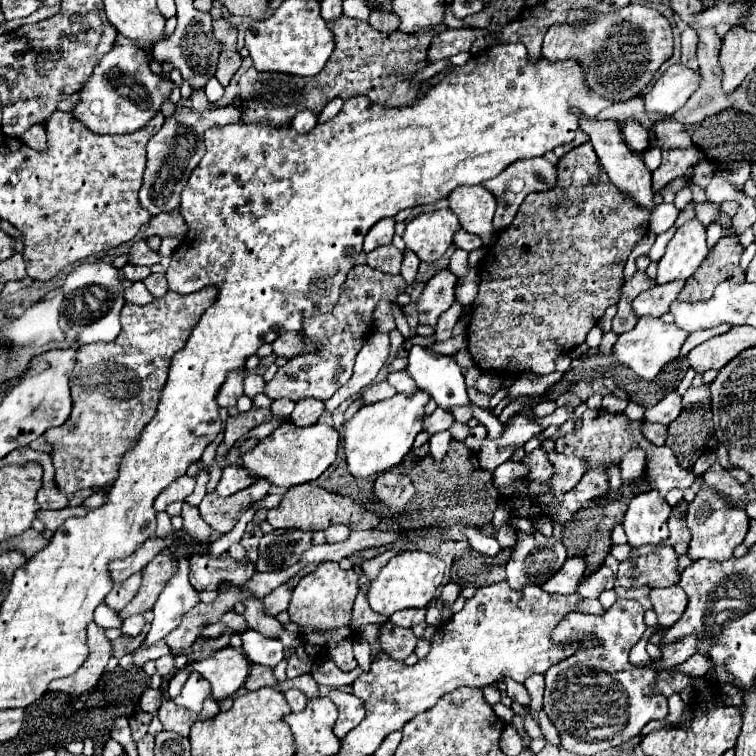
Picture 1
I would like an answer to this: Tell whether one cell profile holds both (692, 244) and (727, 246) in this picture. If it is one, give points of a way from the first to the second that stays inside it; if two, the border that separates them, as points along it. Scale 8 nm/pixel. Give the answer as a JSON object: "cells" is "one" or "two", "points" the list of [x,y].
{"cells":"two","points":[[686,281],[691,276],[695,275],[695,272],[699,269],[699,266],[701,266],[701,264],[707,259],[710,250]]}

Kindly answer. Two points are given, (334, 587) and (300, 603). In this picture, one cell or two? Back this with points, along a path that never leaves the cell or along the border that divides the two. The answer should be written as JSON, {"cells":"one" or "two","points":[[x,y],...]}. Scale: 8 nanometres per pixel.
{"cells":"one","points":[[317,592]]}

